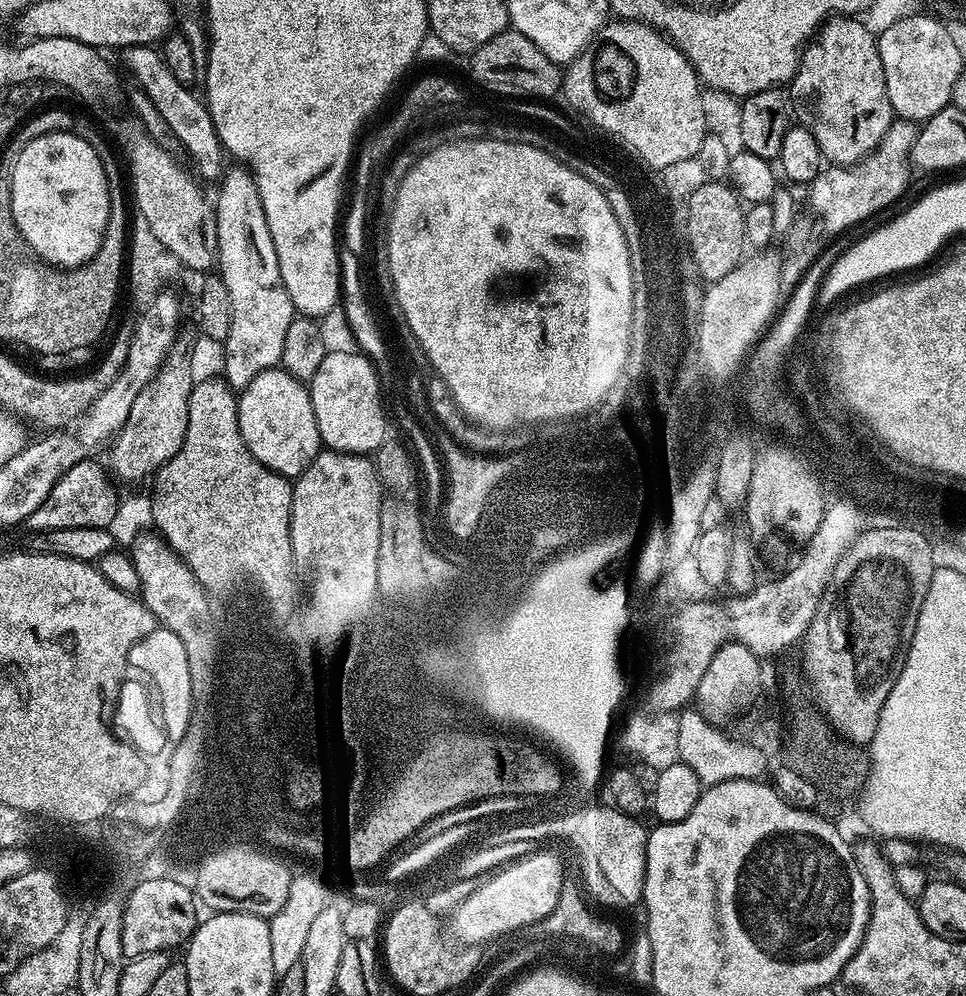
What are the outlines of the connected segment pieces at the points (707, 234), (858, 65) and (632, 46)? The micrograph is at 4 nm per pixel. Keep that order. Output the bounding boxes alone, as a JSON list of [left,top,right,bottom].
[[690,180,746,276],[788,17,894,166],[566,19,706,164]]

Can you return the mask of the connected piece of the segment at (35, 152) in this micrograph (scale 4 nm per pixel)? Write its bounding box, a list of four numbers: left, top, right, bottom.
[12,130,110,268]

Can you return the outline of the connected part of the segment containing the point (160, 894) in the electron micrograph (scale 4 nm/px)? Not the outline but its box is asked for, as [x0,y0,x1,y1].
[122,881,198,957]

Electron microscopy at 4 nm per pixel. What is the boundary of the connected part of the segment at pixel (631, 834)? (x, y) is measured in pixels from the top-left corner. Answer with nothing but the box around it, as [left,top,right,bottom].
[576,806,648,905]

